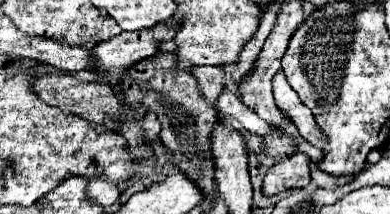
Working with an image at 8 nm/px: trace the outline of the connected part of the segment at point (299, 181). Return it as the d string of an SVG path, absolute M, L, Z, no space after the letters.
M292 154L274 164L262 182L262 192L272 196L290 188L304 188L310 182L310 158Z

